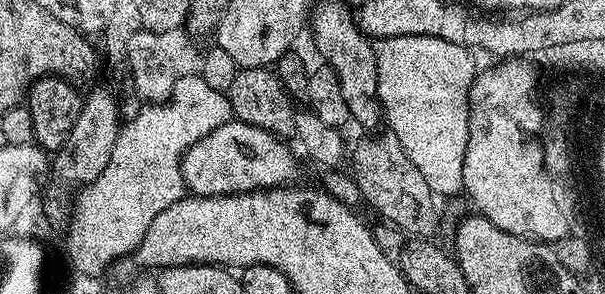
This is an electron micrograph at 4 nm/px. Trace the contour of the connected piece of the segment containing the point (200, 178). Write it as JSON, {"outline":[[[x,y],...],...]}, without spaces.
{"outline":[[[238,118],[225,121],[212,133],[189,146],[180,162],[180,170],[186,191],[193,196],[235,196],[239,192],[261,192],[264,188],[282,188],[290,185],[299,176],[299,160],[291,153],[286,139],[274,136],[266,127],[258,128],[241,122]]]}

